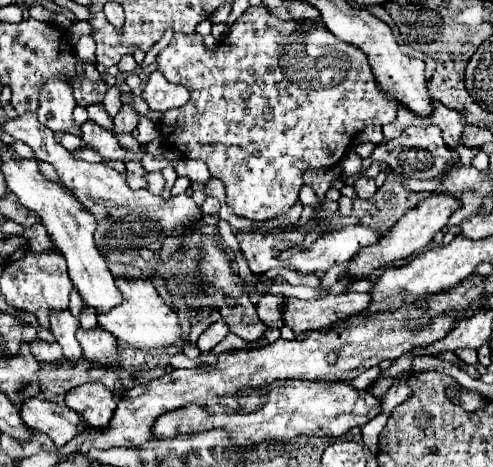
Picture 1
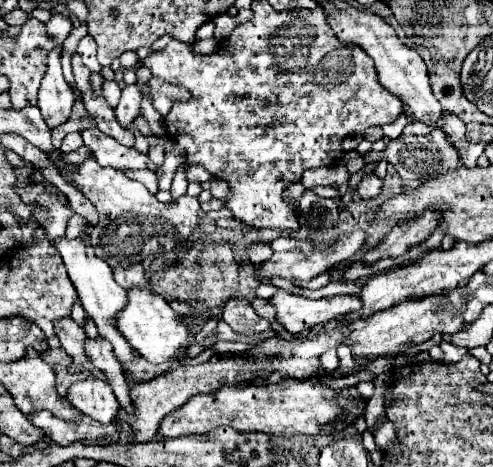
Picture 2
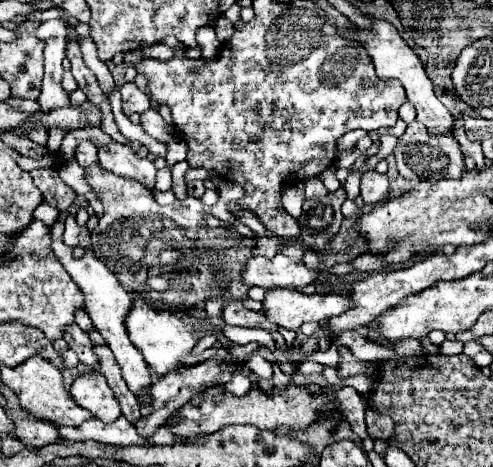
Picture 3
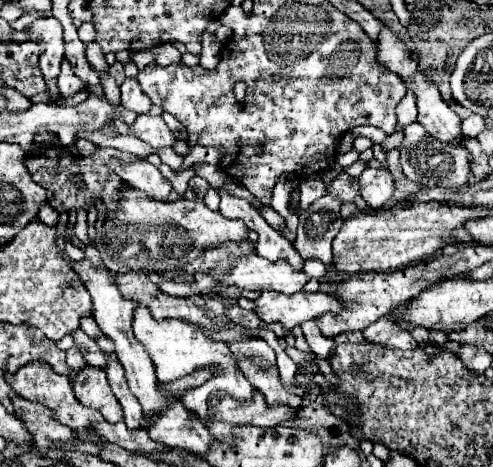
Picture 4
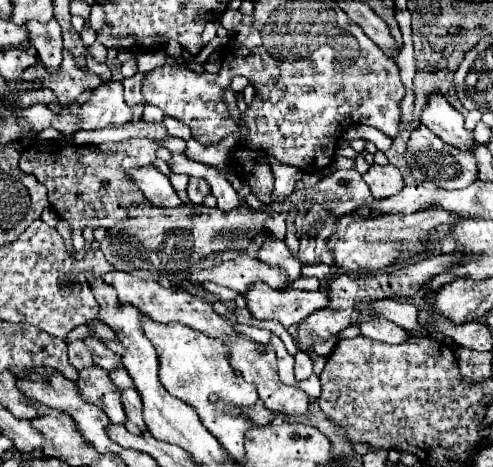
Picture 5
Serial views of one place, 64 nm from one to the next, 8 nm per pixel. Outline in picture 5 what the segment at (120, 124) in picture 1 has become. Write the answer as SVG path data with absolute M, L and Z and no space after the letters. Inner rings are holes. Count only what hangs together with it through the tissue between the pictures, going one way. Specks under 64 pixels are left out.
M134 74L132 78L124 78L122 86L124 86L124 102L134 108L138 104L146 104L144 96L142 96L142 78L144 74Z

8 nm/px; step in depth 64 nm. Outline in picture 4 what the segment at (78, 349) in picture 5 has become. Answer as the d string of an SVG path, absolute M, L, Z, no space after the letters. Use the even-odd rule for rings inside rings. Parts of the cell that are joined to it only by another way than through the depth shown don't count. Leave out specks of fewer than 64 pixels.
M72 346L72 348L66 352L66 362L68 362L68 366L70 366L72 370L80 370L80 368L86 366L86 362L84 362L84 358L82 358L82 354L80 354L80 350L78 350L76 346Z

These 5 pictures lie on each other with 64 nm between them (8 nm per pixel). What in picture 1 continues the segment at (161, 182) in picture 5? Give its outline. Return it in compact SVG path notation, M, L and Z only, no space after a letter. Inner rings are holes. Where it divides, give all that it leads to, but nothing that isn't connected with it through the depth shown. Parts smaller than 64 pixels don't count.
M92 120L84 122L82 132L84 132L82 134L82 140L90 148L94 148L96 152L100 152L104 158L108 158L108 160L140 160L144 156L142 152L140 154L132 154L130 150L122 148L110 130L98 126Z

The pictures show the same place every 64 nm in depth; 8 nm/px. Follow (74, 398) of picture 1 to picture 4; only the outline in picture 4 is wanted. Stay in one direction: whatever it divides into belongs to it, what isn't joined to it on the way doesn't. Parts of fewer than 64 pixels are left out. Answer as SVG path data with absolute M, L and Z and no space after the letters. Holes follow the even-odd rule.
M92 366L82 368L74 378L72 388L80 404L100 410L106 422L122 420L122 408L116 396L112 396L112 390L108 388L106 372L102 368L92 368Z

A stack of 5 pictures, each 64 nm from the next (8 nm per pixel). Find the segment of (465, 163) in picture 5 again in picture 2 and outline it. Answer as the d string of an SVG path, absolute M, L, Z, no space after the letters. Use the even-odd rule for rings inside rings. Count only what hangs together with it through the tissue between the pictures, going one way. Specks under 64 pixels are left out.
M410 122L404 132L388 142L388 146L382 150L382 152L372 152L372 154L366 154L364 156L364 162L366 164L374 164L374 162L380 162L380 160L386 160L390 162L398 174L402 178L408 178L408 180L428 180L428 178L436 178L448 170L456 170L458 168L458 152L456 148L448 142L446 134L436 128L436 130L428 130L428 126L420 124L420 122Z

